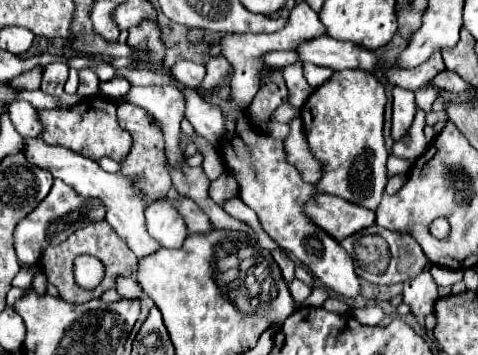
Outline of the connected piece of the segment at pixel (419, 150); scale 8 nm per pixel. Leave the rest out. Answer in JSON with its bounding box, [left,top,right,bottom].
[393,109,427,159]

